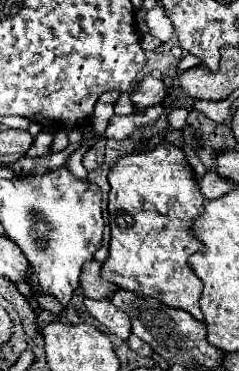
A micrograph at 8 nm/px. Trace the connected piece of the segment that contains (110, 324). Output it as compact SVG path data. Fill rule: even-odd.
M85 299L85 305L87 305L89 313L91 313L101 325L105 325L113 335L121 337L123 341L129 339L129 335L131 335L131 321L129 321L129 317L127 317L125 311L119 311L111 301Z

